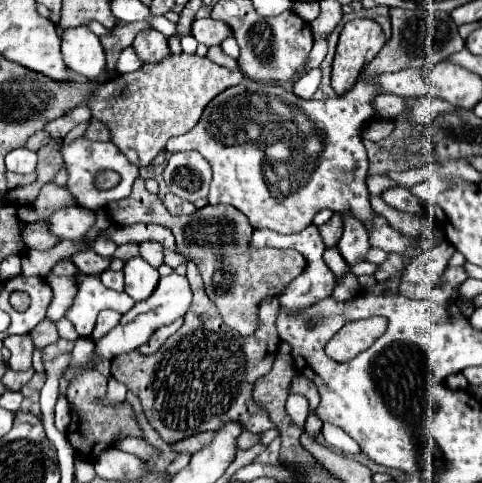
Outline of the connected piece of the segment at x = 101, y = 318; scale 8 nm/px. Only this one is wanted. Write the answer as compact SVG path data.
M102 311L100 315L98 315L98 323L96 323L96 329L94 329L94 333L92 333L92 341L96 343L96 341L100 341L110 329L114 329L116 325L118 325L118 321L120 321L120 313L116 313L116 311Z

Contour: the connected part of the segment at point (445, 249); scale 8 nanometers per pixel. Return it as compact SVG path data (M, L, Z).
M442 241L430 251L414 257L400 277L398 291L410 299L430 297L430 289L440 281L452 253L454 247L448 241Z

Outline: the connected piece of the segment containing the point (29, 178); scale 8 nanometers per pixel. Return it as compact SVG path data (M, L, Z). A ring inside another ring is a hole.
M8 173L8 189L14 189L14 187L20 187L20 185L26 185L26 183L32 183L34 181L34 173L32 175L14 175L14 173Z

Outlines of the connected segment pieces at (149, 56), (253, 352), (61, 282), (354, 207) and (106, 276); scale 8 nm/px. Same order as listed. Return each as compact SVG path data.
M148 29L148 31L142 31L136 35L134 51L142 61L150 61L150 63L156 63L170 53L166 37L154 29Z
M192 261L188 265L188 281L190 289L194 293L194 301L184 315L184 325L152 355L140 355L136 351L130 351L126 355L118 355L112 359L112 377L122 381L132 393L136 393L142 401L144 413L152 427L160 433L160 437L170 443L170 441L182 441L186 437L192 437L194 433L202 431L218 431L222 425L228 425L230 421L242 421L250 433L262 433L266 429L274 429L272 421L268 419L266 411L262 411L254 401L252 401L252 387L254 381L262 375L266 375L272 369L272 361L278 353L280 337L276 333L274 321L278 313L278 299L268 297L260 303L260 327L254 335L242 337L234 329L226 327L216 305L208 299L202 287L202 277Z
M48 277L46 279L54 291L54 299L46 311L46 317L50 321L58 321L66 309L70 307L70 301L76 295L76 287L74 287L74 279L72 277Z
M362 71L356 85L346 95L326 101L302 99L282 87L260 85L244 79L242 83L214 97L214 101L210 101L202 113L198 125L184 135L170 139L166 151L178 153L194 149L206 157L214 171L208 201L234 205L248 217L254 229L268 227L278 233L296 233L310 225L318 211L332 209L358 217L366 231L372 231L372 221L376 215L370 207L370 193L364 183L368 173L368 157L360 131L376 115L374 99L380 95L380 87L374 83L374 77L376 75Z
M106 269L106 271L100 275L100 279L102 279L102 283L104 283L108 289L124 291L124 273L122 273L122 271Z

